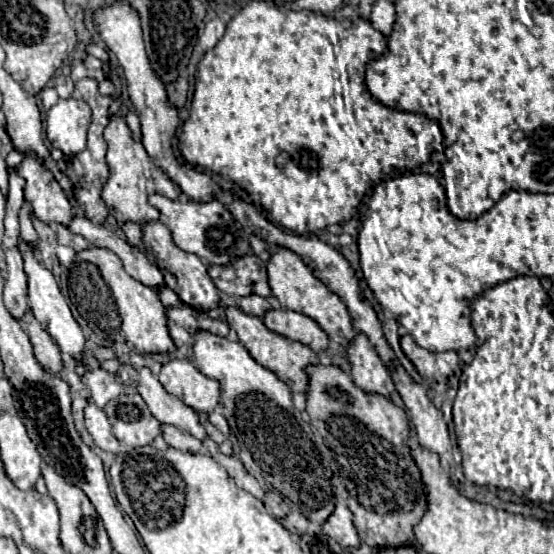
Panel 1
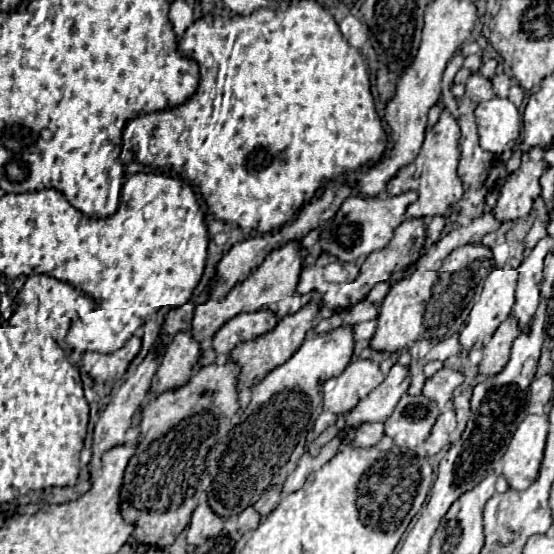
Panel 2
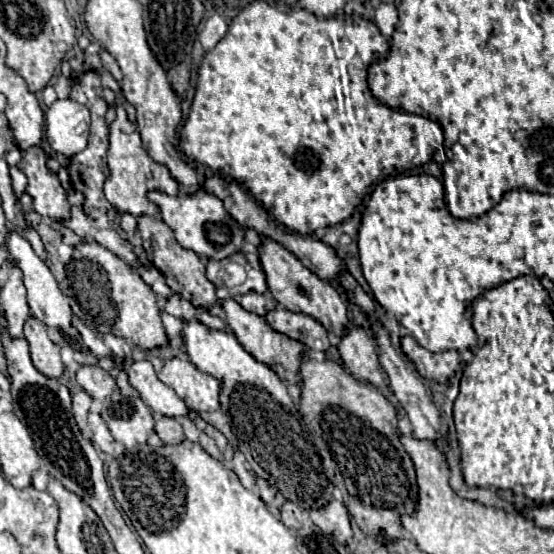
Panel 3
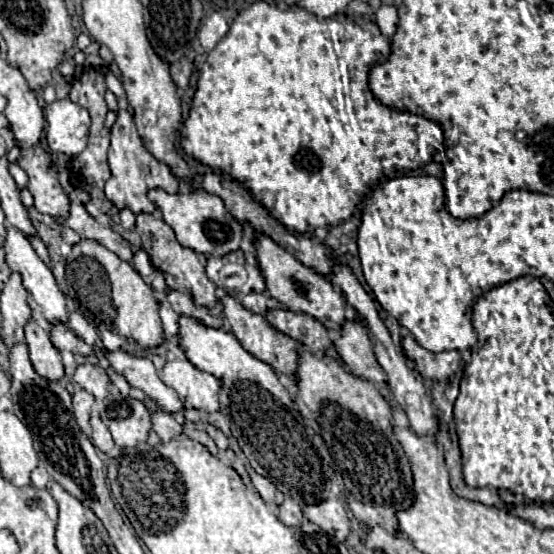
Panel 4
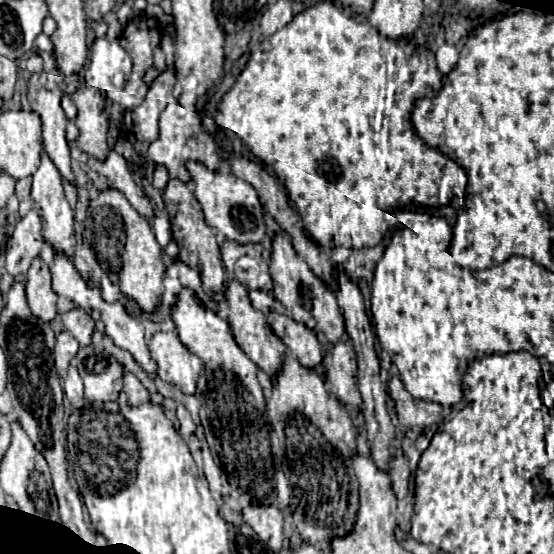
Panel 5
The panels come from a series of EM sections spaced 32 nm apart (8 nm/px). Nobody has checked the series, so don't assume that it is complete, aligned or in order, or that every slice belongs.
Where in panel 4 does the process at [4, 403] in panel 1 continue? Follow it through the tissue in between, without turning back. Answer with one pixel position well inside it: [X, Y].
[1, 383]

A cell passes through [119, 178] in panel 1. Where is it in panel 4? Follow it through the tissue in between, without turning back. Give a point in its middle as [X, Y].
[134, 171]

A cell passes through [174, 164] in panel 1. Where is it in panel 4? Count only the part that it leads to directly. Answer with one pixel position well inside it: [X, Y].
[111, 14]

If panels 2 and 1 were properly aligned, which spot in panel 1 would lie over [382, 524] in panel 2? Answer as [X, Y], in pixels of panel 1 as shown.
[159, 523]

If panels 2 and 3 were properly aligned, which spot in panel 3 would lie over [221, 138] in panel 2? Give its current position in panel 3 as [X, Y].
[344, 139]

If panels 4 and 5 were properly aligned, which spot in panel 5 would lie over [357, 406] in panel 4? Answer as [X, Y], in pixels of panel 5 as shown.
[327, 429]

